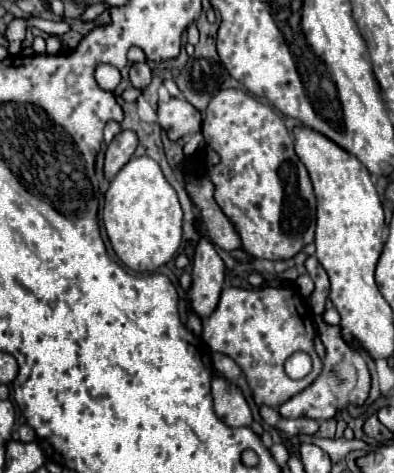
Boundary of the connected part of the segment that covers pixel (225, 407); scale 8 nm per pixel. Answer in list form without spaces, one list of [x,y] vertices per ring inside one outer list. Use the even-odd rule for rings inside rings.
[[[215,377],[211,383],[211,395],[215,405],[215,415],[227,427],[247,427],[251,425],[251,409],[243,399],[237,385],[225,377]]]

